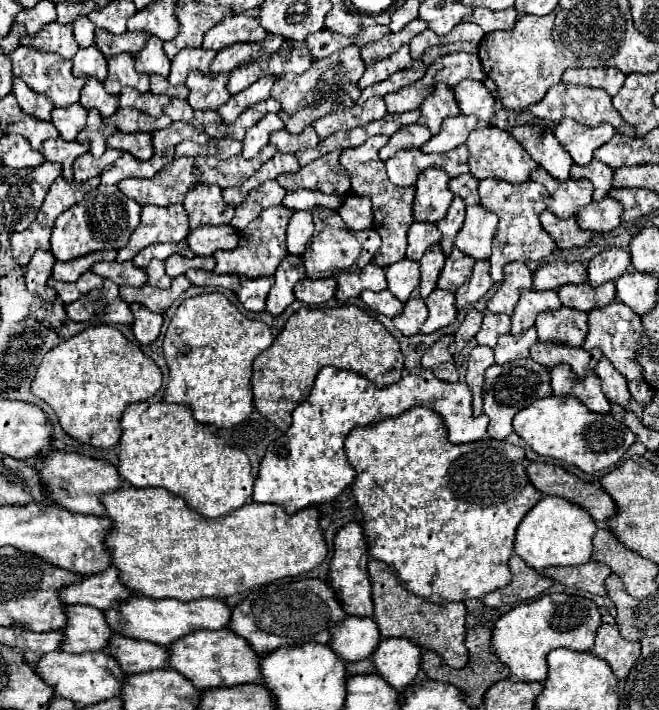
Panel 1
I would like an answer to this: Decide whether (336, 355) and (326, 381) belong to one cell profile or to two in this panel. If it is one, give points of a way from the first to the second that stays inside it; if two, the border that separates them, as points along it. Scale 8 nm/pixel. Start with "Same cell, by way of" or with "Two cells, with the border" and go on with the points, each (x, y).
Two cells, with the border (296, 407), (308, 398), (314, 386), (315, 378), (324, 367), (332, 366), (338, 369), (354, 371), (354, 373), (362, 375), (362, 377), (369, 380)

